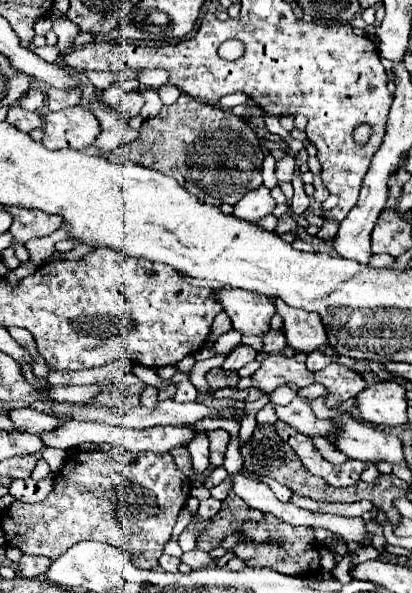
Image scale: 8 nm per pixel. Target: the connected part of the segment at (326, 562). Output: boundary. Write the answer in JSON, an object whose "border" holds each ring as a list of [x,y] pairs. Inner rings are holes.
{"border":[[[316,546],[316,549],[320,553],[321,557],[321,567],[332,573],[333,569],[336,566],[336,561],[334,559],[333,554],[328,550],[324,549],[325,547],[322,546]]]}

